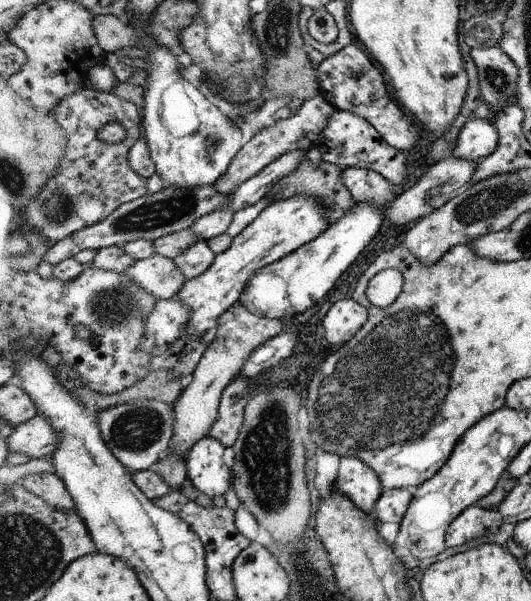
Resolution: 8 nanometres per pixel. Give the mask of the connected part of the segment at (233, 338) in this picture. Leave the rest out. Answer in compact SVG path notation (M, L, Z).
M240 302L235 303L220 320L220 332L216 342L209 347L204 359L193 374L193 382L186 388L175 404L177 413L176 435L169 451L177 451L184 459L188 452L208 436L212 426L219 420L225 387L242 372L248 356L260 345L285 331L279 319L268 319L259 312L248 312Z

